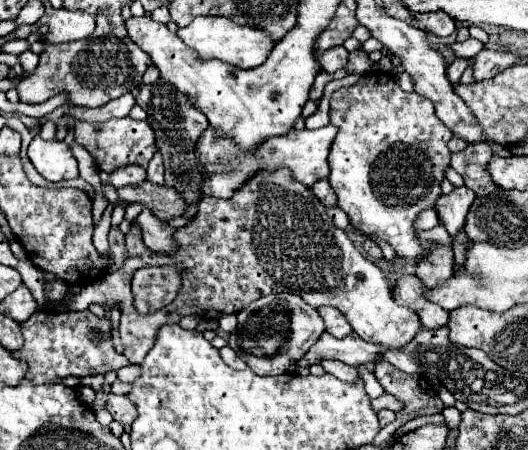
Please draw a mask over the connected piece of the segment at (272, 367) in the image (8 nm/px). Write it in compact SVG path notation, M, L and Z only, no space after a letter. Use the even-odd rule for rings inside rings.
M268 294L238 312L238 326L228 346L260 376L278 376L296 372L296 362L324 332L318 312L304 304L296 294Z

